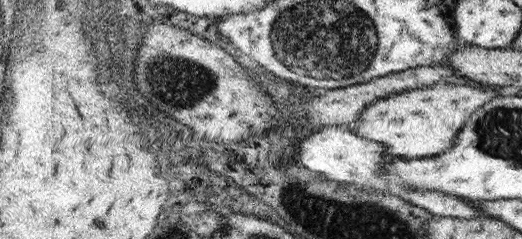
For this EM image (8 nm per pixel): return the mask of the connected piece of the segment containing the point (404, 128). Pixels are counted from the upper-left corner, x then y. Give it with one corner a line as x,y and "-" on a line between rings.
434,83
422,88
388,94
362,110
353,133
362,139
382,143
396,158
425,158
450,150
462,126
480,107
498,96
496,88

